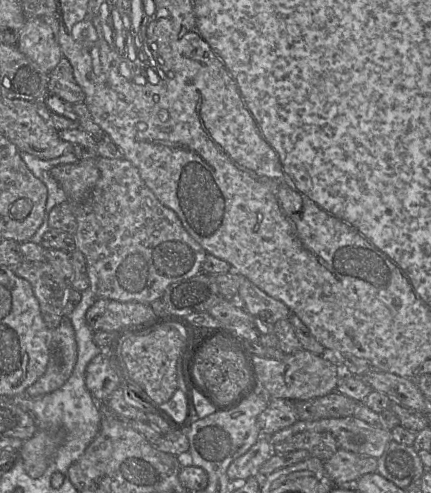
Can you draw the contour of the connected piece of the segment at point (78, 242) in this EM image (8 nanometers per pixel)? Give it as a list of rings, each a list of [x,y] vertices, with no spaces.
[[[98,157],[96,158],[96,164],[100,171],[100,177],[88,198],[81,205],[75,207],[77,230],[73,234],[73,237],[75,248],[82,252],[86,259],[86,269],[90,284],[89,289],[91,289],[97,299],[110,299],[119,302],[135,301],[151,304],[163,296],[168,286],[199,274],[202,271],[202,265],[207,252],[187,233],[178,216],[171,209],[159,202],[140,177],[138,169],[126,159]]]

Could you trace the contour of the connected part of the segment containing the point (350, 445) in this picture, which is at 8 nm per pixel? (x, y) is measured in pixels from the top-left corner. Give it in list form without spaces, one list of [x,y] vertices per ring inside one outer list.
[[[347,416],[325,418],[315,421],[298,420],[293,425],[275,432],[270,442],[275,445],[303,431],[330,432],[336,438],[339,449],[378,459],[393,440],[391,432],[383,427],[375,427],[367,422]]]

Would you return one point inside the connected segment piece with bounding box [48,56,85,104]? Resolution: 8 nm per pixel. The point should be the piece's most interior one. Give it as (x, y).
(61, 83)

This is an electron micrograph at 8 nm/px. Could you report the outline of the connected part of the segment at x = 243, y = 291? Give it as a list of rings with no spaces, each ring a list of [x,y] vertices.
[[[249,279],[239,287],[238,294],[245,303],[245,310],[255,318],[275,324],[279,320],[288,319],[291,310],[282,301],[277,300],[258,288]]]

